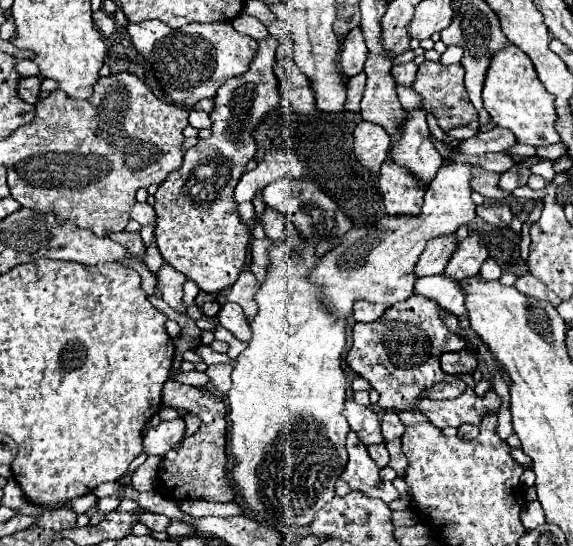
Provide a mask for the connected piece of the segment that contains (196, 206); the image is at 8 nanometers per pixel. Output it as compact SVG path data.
M272 35L260 41L250 69L240 77L228 79L218 89L214 111L210 113L212 135L208 139L198 139L198 143L186 151L182 167L170 173L154 195L154 209L158 213L154 233L164 261L208 293L218 293L234 285L246 263L252 233L240 219L234 187L244 175L246 163L256 155L252 133L264 117L280 105L280 87L274 75L276 45L278 41Z

